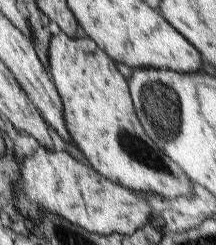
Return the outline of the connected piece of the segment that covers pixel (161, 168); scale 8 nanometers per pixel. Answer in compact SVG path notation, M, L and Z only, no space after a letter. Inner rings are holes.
M60 31L51 38L48 47L48 68L62 101L72 145L97 173L142 195L157 193L169 200L191 196L192 181L143 131L144 126L133 111L135 107L131 103L127 81L117 71L109 54L96 42L89 37L70 38ZM115 159L119 163L115 163Z

